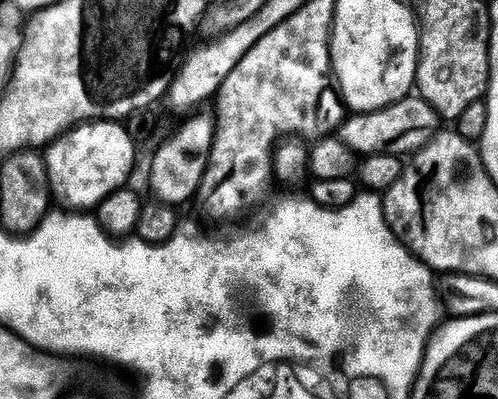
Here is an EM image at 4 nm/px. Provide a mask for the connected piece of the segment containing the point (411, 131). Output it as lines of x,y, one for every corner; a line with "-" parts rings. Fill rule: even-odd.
412,94
409,100
385,103
374,112
358,112
349,115
338,131
338,139
357,157
392,155
408,158
426,147
442,128
442,117
419,95

